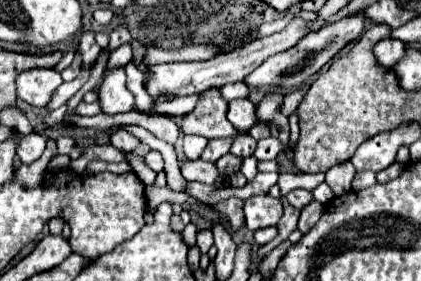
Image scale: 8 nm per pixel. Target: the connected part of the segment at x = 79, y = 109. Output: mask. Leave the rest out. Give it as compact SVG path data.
M81 101L81 103L77 105L75 113L77 115L99 115L99 113L103 113L103 109L101 109L101 103L99 103L99 101L95 101L95 103L85 103L85 101Z

